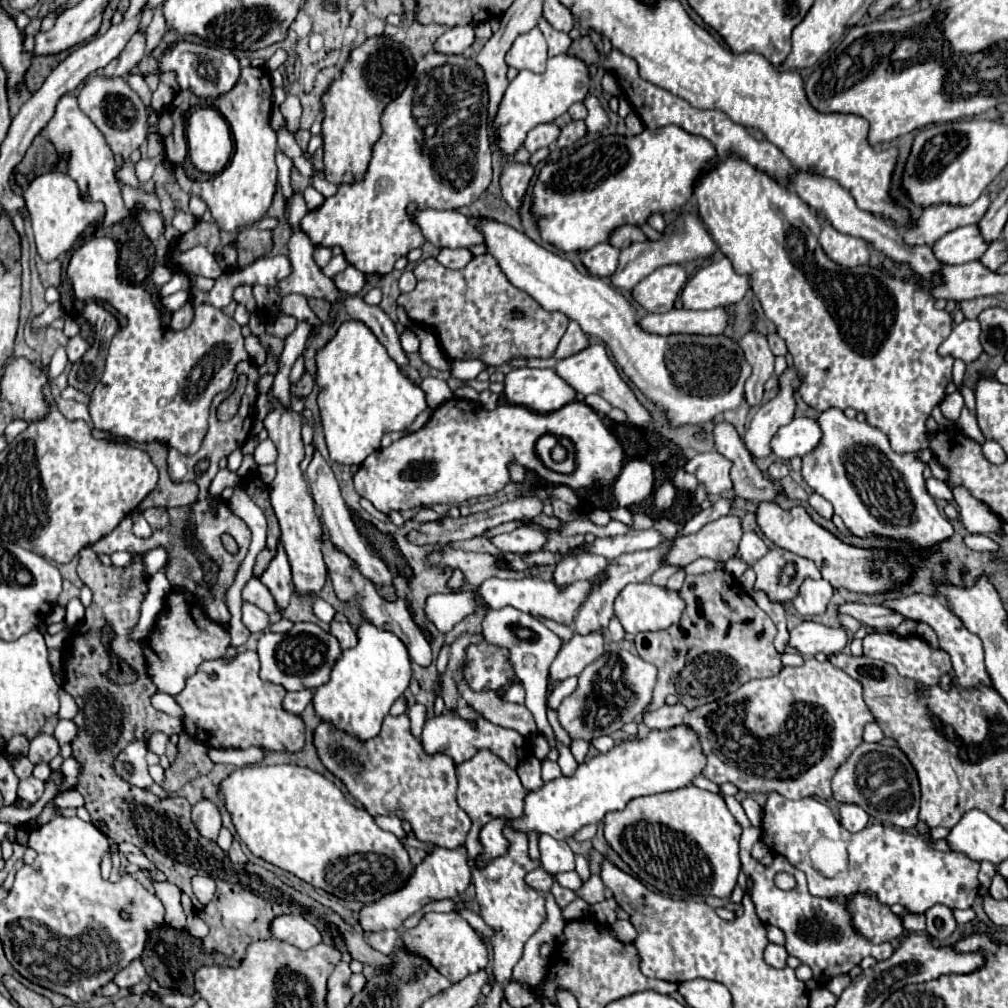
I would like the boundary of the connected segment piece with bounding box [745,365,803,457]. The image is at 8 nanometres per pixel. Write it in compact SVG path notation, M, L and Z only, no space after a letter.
M789 365L779 375L779 393L769 403L761 405L755 413L751 427L745 433L745 445L755 457L767 457L771 453L769 441L777 433L779 427L793 421L795 415L795 393L801 387L803 379L799 377L797 369Z

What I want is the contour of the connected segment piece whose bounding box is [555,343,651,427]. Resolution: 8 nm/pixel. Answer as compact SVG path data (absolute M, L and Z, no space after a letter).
M591 343L591 345L585 347L583 351L571 355L571 357L561 359L561 361L557 363L555 371L557 371L557 375L559 375L561 379L565 379L575 391L579 391L579 393L583 393L583 395L591 395L591 393L597 393L597 391L599 391L599 395L601 395L603 399L607 399L607 401L611 403L611 407L617 407L617 409L621 409L621 411L627 413L627 421L629 421L631 425L643 427L645 423L651 423L651 413L637 401L637 397L635 397L635 393L631 391L631 387L621 379L617 367L613 365L613 361L611 361L609 355L607 355L607 349L605 349L603 343Z

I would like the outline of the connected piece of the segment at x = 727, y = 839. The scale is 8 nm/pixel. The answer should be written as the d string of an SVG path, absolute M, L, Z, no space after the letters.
M695 785L683 789L635 797L623 811L607 813L603 819L609 847L643 881L671 897L715 895L729 897L739 875L741 825L725 801Z

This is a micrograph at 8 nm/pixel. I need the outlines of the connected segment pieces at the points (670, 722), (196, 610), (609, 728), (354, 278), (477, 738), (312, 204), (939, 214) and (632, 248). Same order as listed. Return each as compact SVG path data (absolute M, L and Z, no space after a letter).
M681 703L663 705L655 711L647 711L643 715L641 723L647 725L649 729L671 729L671 727L677 727L677 725L685 723L685 715L687 715L687 709Z
M169 593L165 599L165 611L157 617L157 629L151 639L145 641L145 661L149 661L149 673L153 673L153 681L161 693L171 697L179 695L185 689L185 683L201 663L221 659L229 647L229 629L223 625L213 625L189 593Z
M611 647L607 649L605 655L601 655L593 665L585 667L583 673L579 675L579 687L573 695L569 695L561 707L557 709L559 713L559 721L561 725L569 731L571 739L585 739L585 741L593 741L595 737L601 735L611 735L613 731L621 729L625 723L635 721L637 717L641 717L641 713L647 709L647 705L653 699L653 687L655 687L655 679L657 679L657 667L643 661L639 655L629 653L627 649L619 649L619 647Z
M349 265L343 273L335 275L333 281L335 281L337 289L341 289L341 293L349 293L349 295L357 295L365 287L365 283L367 283L365 273L357 271L353 265Z
M447 709L443 711L441 715L435 715L431 717L425 727L423 727L423 733L421 733L421 741L423 741L423 747L427 753L445 753L449 755L455 763L461 763L461 761L467 761L469 757L473 757L479 749L489 749L491 753L499 755L509 767L517 767L523 759L529 757L531 753L531 745L529 741L513 731L513 729L505 729L505 727L499 727L499 725L493 725L491 721L487 721L485 717L477 717L477 719L463 719L457 715L457 709Z
M309 185L309 187L305 189L303 197L305 197L305 201L307 201L309 209L317 209L317 207L321 207L321 205L323 205L323 201L325 201L325 197L323 197L323 195L313 187L313 185Z
M983 193L971 205L939 203L935 207L925 209L923 215L917 219L915 227L907 229L903 237L905 241L909 241L909 245L933 245L937 239L941 239L945 233L957 227L979 223L989 205L991 205L989 193Z
M677 227L675 229L675 237L669 239L659 239L659 241L651 241L645 239L641 243L631 243L627 249L621 251L619 257L619 267L617 271L611 275L611 283L619 289L627 289L631 291L641 279L645 279L649 273L653 273L657 267L665 267L665 265L683 265L695 259L709 259L713 257L717 251L717 245L713 243L707 227Z

